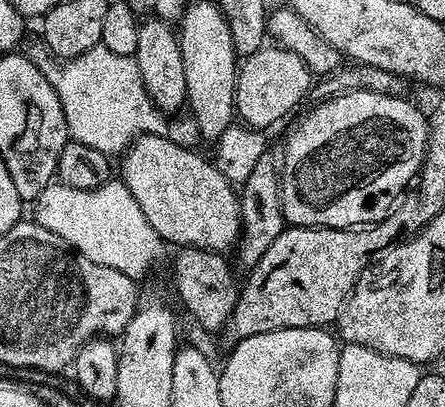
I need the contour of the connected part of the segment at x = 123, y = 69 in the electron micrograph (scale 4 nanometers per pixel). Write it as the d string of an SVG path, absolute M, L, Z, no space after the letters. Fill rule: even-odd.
M97 44L75 59L52 61L43 70L60 98L70 138L91 145L108 155L122 154L140 135L163 135L185 146L200 140L196 120L186 117L168 123L168 116L154 106L146 91L142 73L134 56L112 53Z

